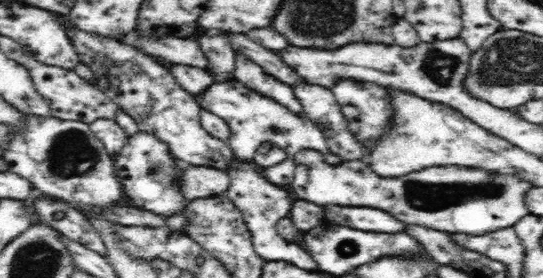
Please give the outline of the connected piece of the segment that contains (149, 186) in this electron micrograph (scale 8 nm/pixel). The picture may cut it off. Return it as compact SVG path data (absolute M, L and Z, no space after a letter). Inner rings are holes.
M140 132L128 137L120 154L114 155L116 175L122 182L128 203L162 217L180 213L189 202L179 190L179 175L185 164L173 157L168 144L152 134Z

